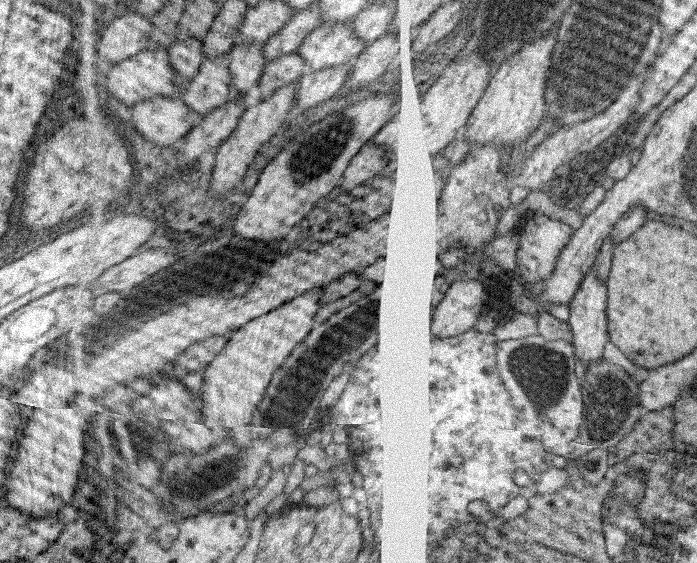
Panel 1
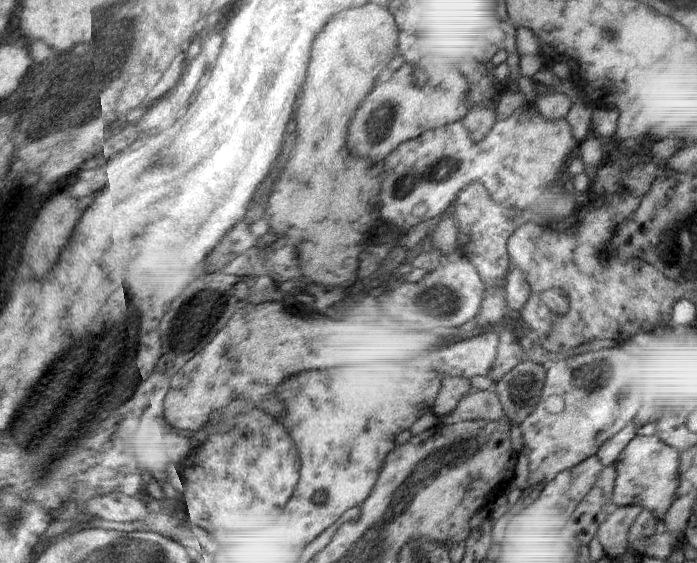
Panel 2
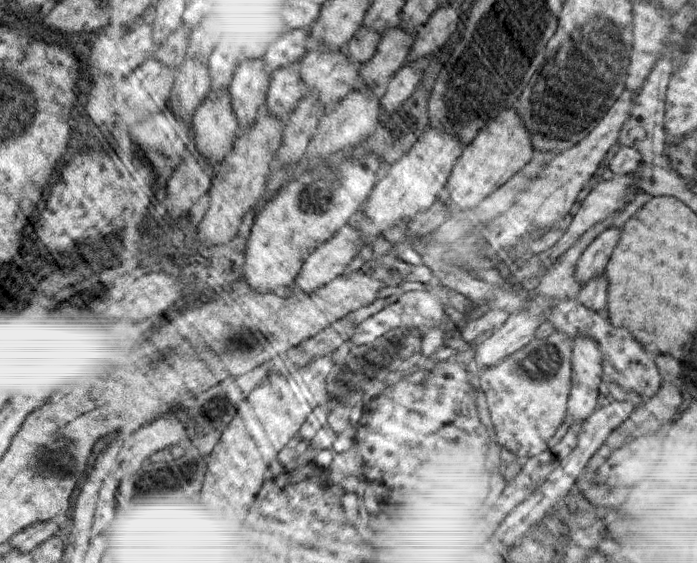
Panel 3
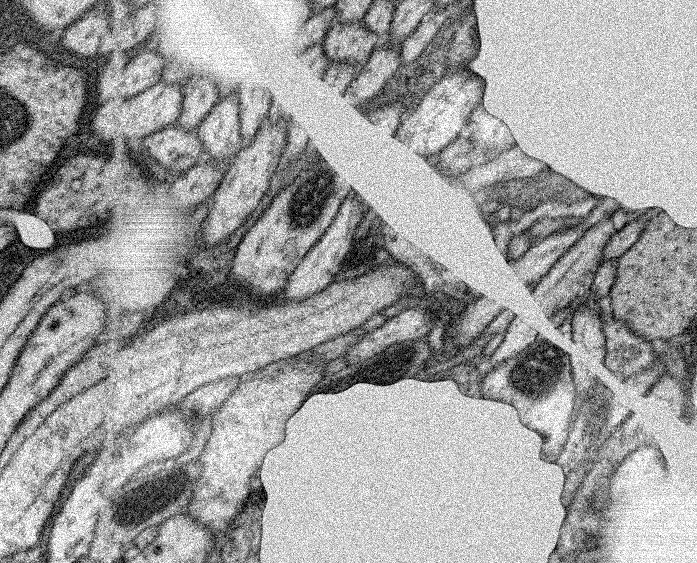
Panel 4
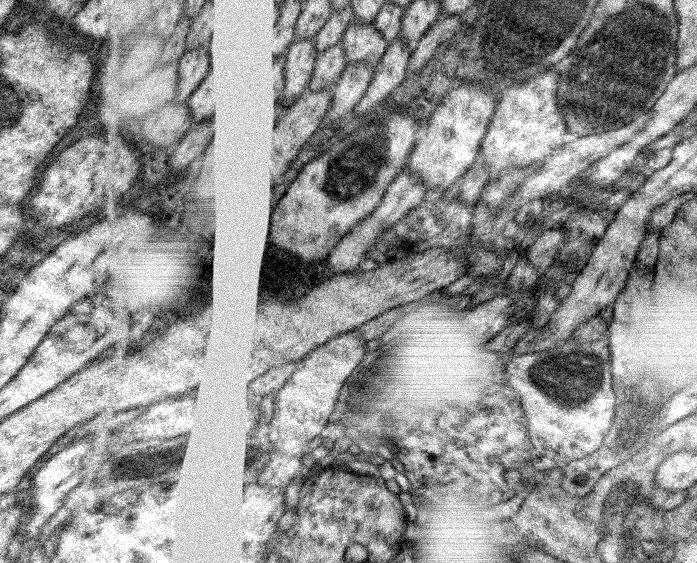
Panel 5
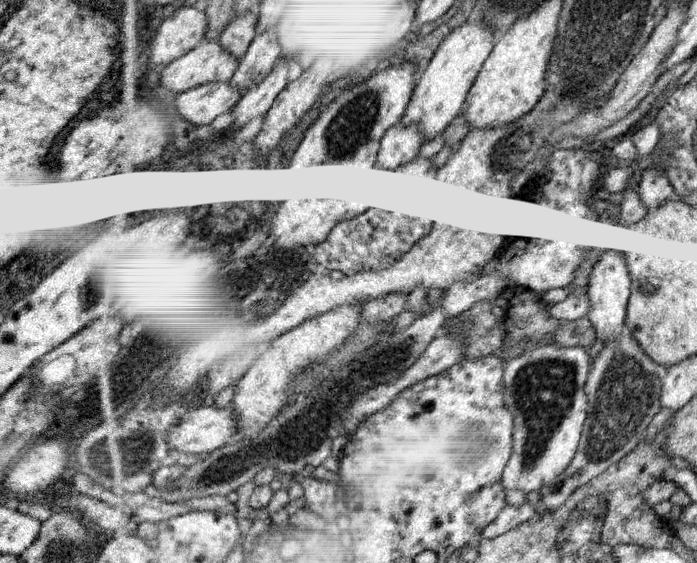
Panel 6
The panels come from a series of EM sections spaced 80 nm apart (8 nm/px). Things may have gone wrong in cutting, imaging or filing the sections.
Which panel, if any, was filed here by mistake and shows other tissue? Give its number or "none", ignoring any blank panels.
2

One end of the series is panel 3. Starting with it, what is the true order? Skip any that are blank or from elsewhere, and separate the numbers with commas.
3, 4, 5, 1, 6

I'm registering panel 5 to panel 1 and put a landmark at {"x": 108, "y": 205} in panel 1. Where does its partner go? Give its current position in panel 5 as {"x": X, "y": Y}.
{"x": 119, "y": 195}

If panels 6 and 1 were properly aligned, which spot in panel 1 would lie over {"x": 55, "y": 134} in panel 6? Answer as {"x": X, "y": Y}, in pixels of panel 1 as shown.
{"x": 25, "y": 149}

